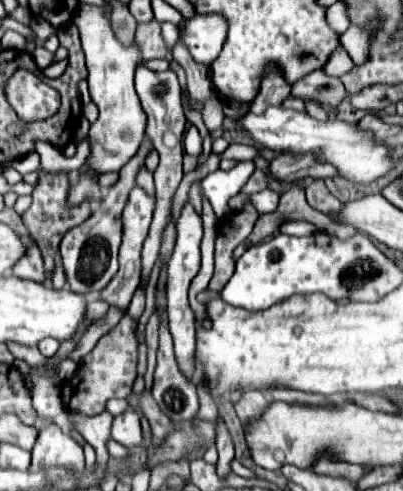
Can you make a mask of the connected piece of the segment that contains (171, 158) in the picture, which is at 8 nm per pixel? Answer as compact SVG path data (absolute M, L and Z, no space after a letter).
M144 60L138 62L136 66L136 92L142 100L142 108L148 116L148 124L146 124L146 136L150 140L154 140L154 148L160 154L160 164L154 172L154 182L156 182L156 208L154 208L154 220L150 224L150 236L146 238L146 244L142 248L142 284L148 282L148 276L152 272L152 266L160 254L160 244L162 244L162 236L164 236L164 228L166 228L166 220L170 218L170 202L172 196L182 180L182 136L184 136L184 112L182 112L182 104L180 104L180 84L178 78L172 70L166 72L154 72L150 68L146 68Z

